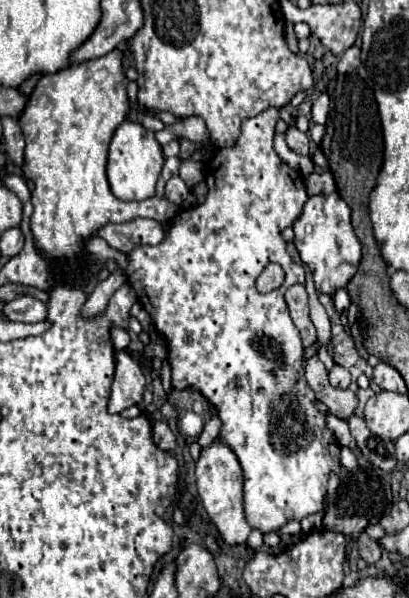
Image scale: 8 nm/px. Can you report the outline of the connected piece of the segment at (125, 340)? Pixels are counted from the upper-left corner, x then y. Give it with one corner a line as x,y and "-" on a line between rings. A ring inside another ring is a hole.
113,328
111,330
111,338
113,338
113,346
115,350
125,350
129,346
129,334
125,330
119,330
119,328

